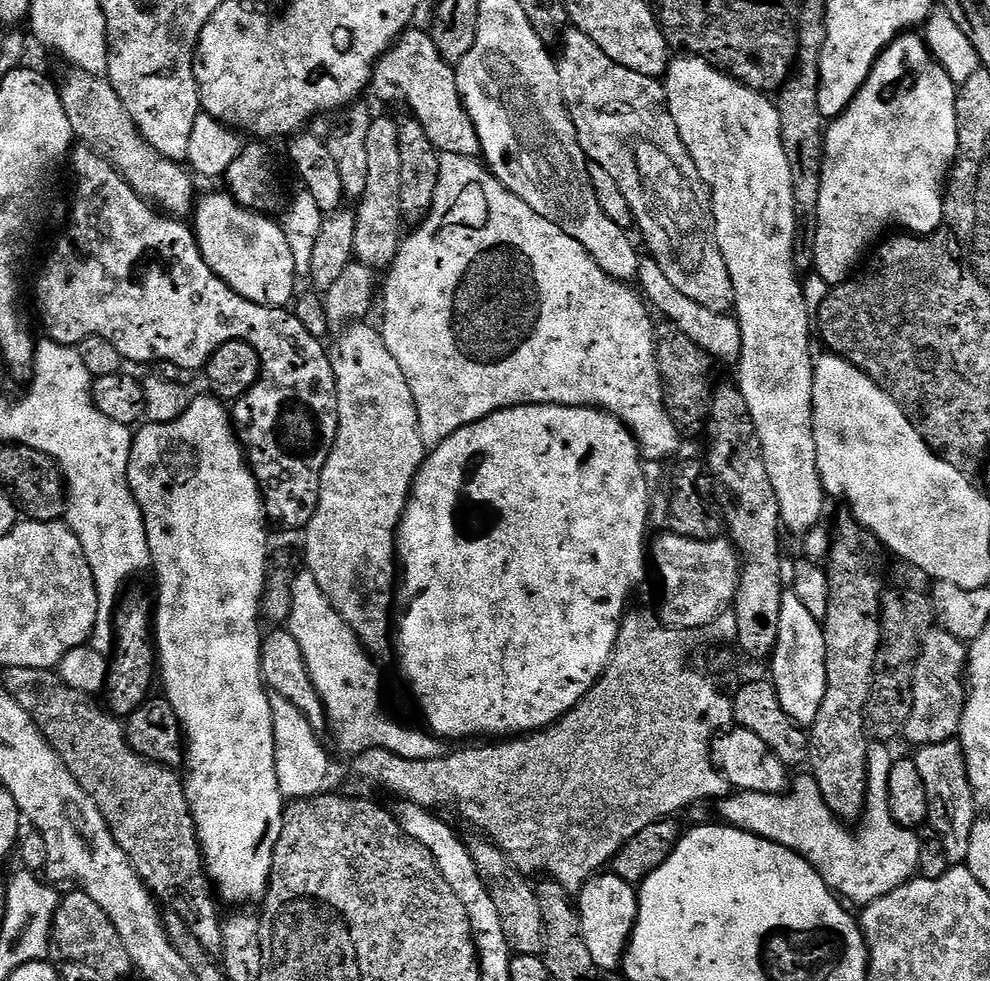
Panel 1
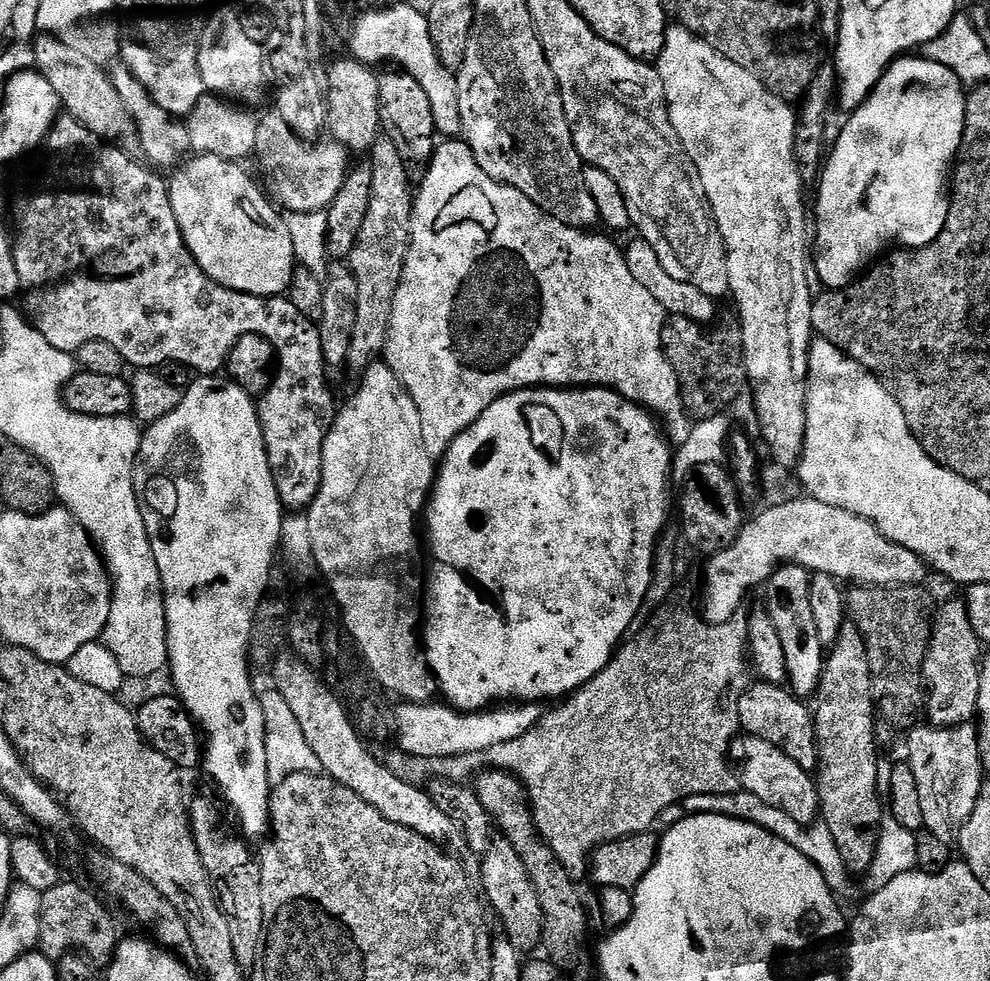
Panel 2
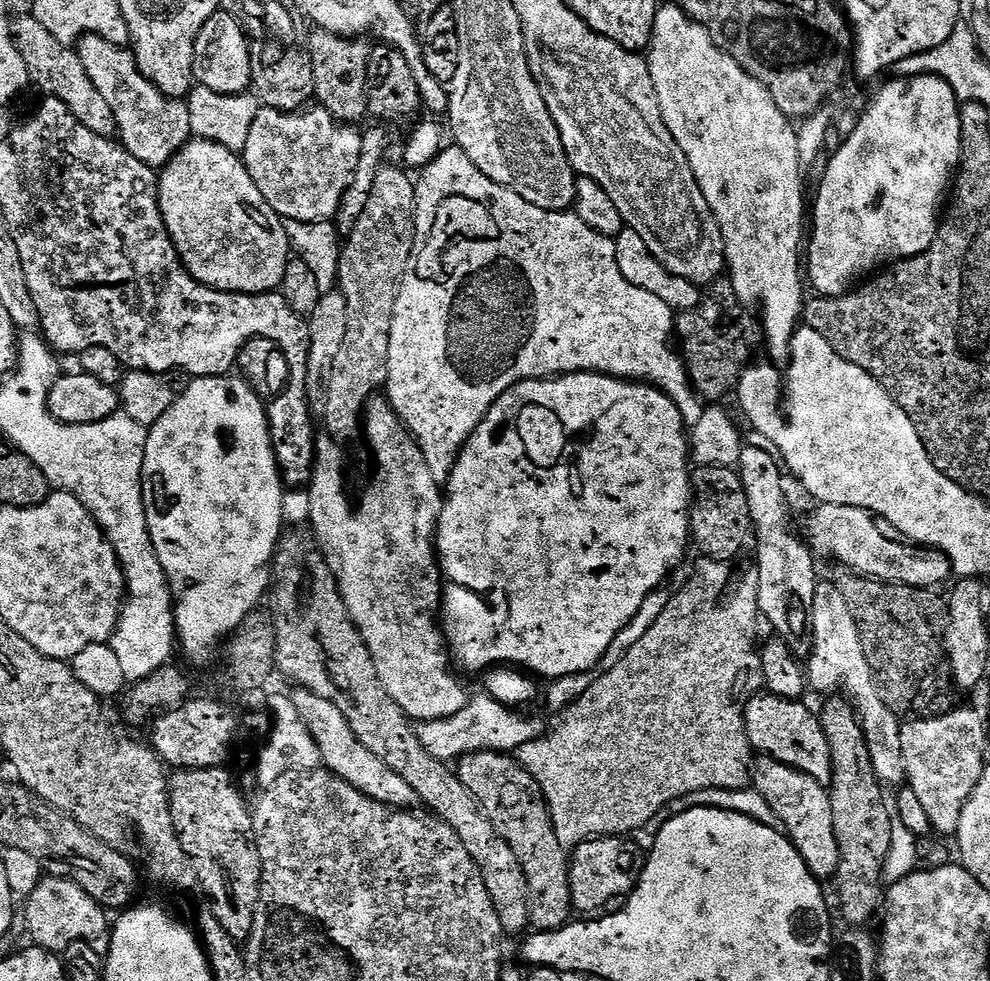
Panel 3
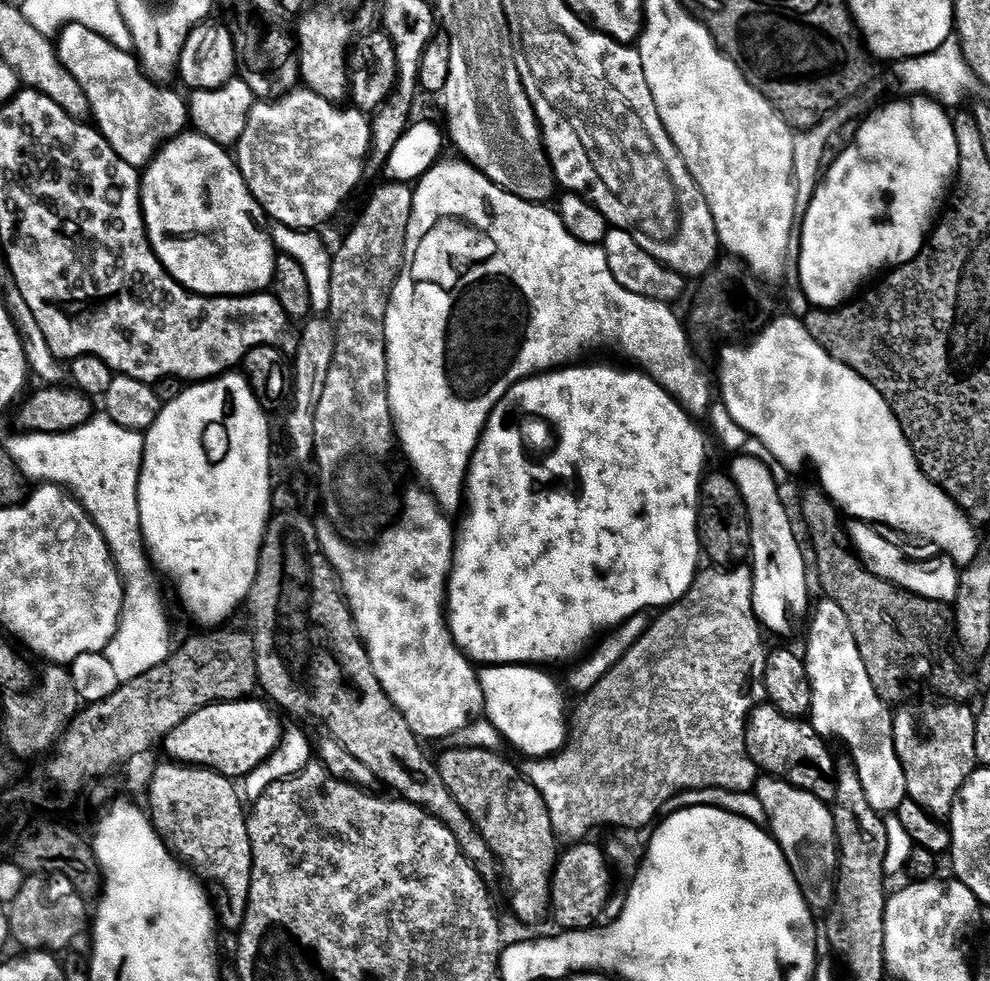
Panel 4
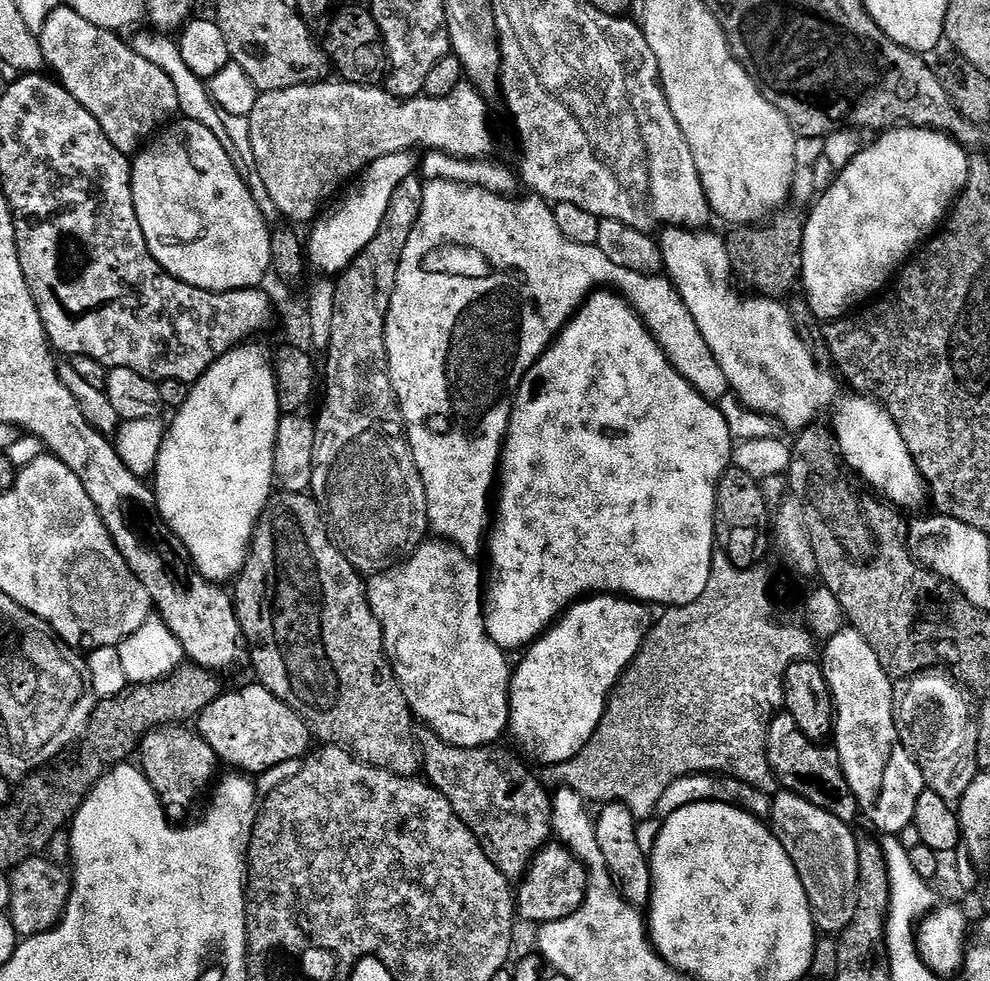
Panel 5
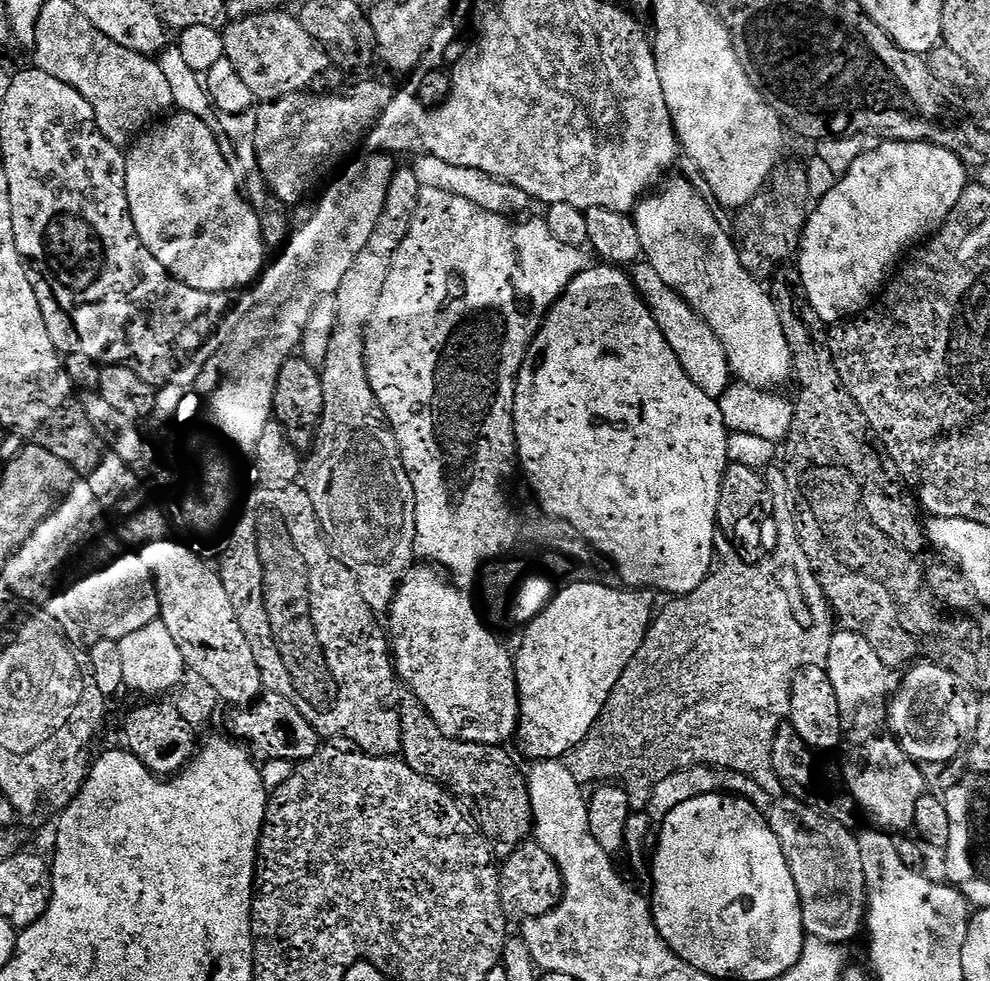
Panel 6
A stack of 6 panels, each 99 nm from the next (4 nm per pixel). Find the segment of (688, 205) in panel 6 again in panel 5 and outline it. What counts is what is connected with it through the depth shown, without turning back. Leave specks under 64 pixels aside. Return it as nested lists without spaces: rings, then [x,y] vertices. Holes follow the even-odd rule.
[[[671,226],[665,227],[660,234],[658,243],[664,259],[663,271],[676,287],[686,310],[690,310],[694,322],[698,322],[698,330],[702,330],[702,338],[706,338],[710,354],[714,354],[718,366],[722,366],[722,374],[726,374],[729,389],[745,408],[771,416],[781,425],[808,424],[815,418],[816,412],[830,407],[835,402],[837,377],[831,371],[828,373],[826,369],[816,365],[811,350],[804,345],[803,338],[796,333],[796,328],[792,325],[791,314],[780,305],[783,303],[776,298],[740,300],[738,293],[731,292],[732,263],[723,235],[715,236],[712,230],[689,230]]]

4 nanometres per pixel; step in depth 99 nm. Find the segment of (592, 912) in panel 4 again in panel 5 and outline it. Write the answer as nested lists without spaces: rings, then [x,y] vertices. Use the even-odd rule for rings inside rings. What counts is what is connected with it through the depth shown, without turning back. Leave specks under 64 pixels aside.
[[[549,842],[536,853],[535,858],[528,865],[528,870],[524,873],[524,879],[519,881],[518,891],[515,893],[514,899],[519,915],[521,917],[525,916],[528,920],[533,920],[533,925],[539,926],[561,920],[577,912],[583,906],[587,893],[588,870],[584,867],[584,863],[565,845],[559,842]]]

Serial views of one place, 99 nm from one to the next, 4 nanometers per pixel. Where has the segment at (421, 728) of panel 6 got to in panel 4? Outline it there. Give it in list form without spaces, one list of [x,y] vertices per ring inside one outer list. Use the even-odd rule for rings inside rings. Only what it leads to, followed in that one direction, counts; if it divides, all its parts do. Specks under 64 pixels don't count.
[[[448,748],[438,756],[438,763],[444,785],[496,851],[512,887],[513,910],[524,920],[547,917],[552,907],[552,872],[558,859],[557,821],[539,787],[520,773],[514,761],[488,748]]]

